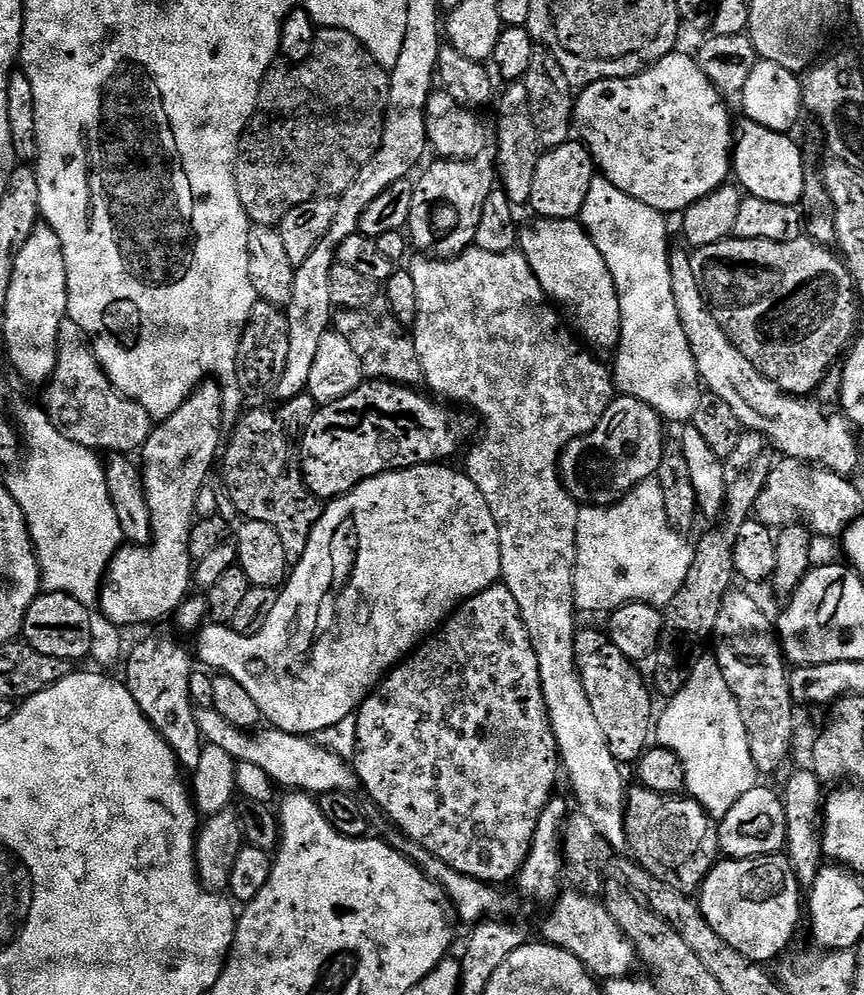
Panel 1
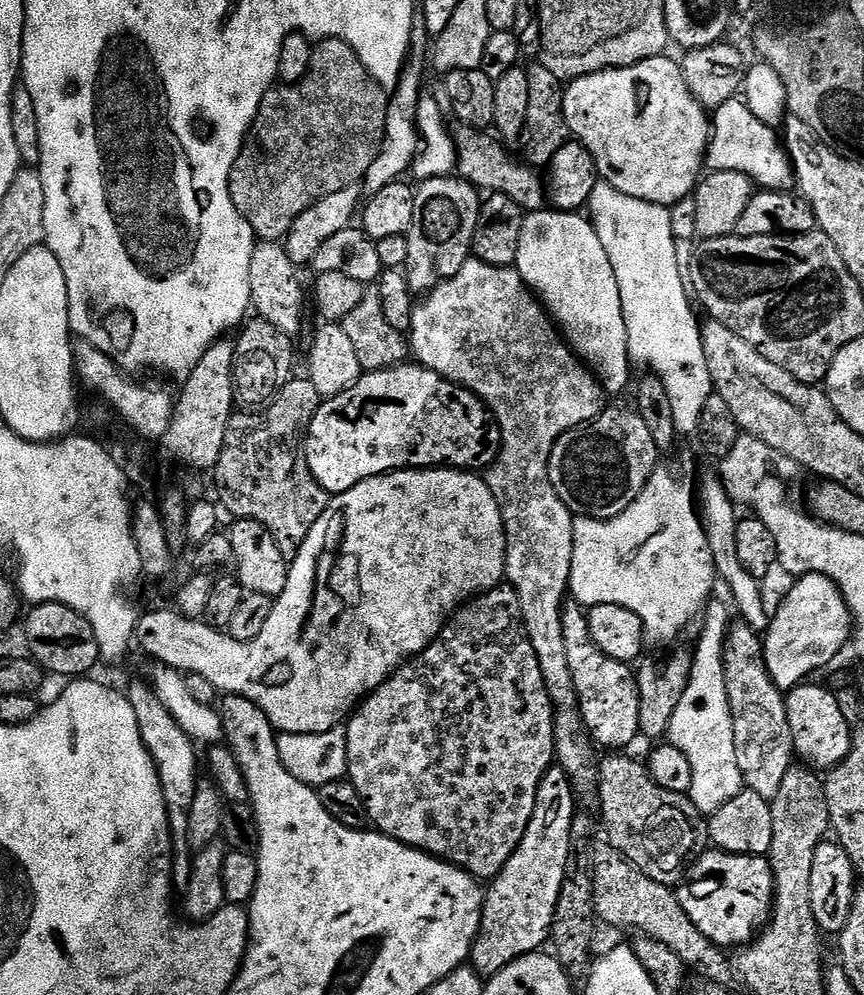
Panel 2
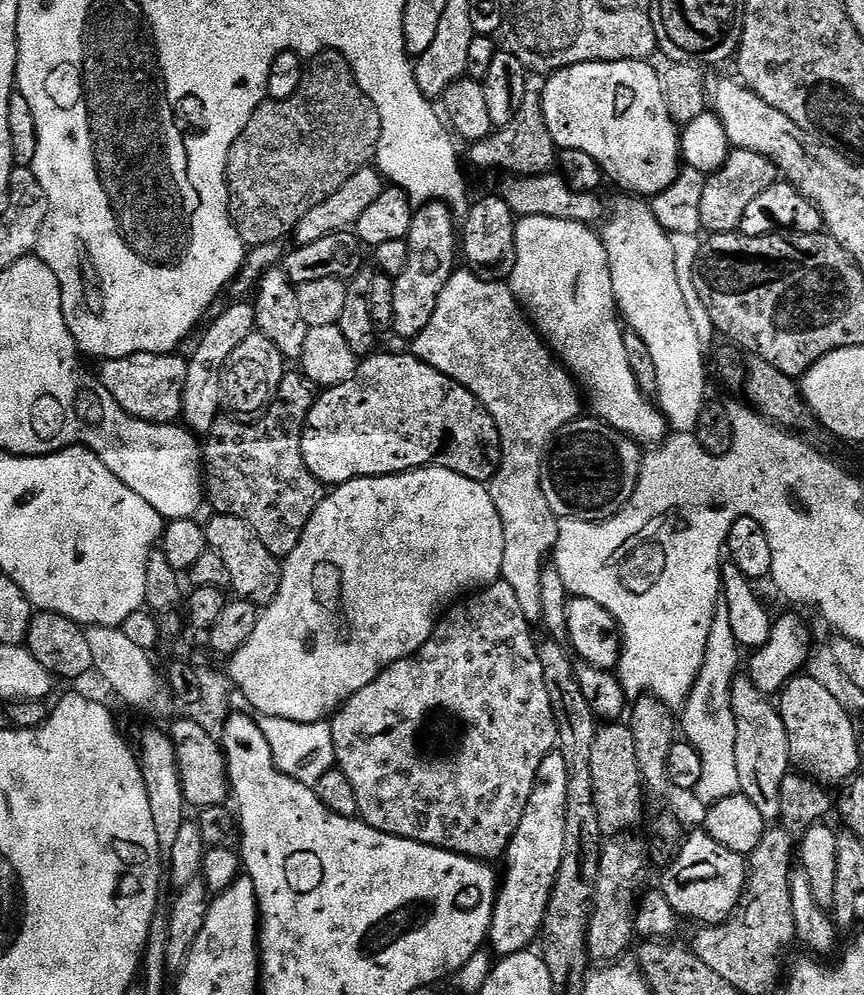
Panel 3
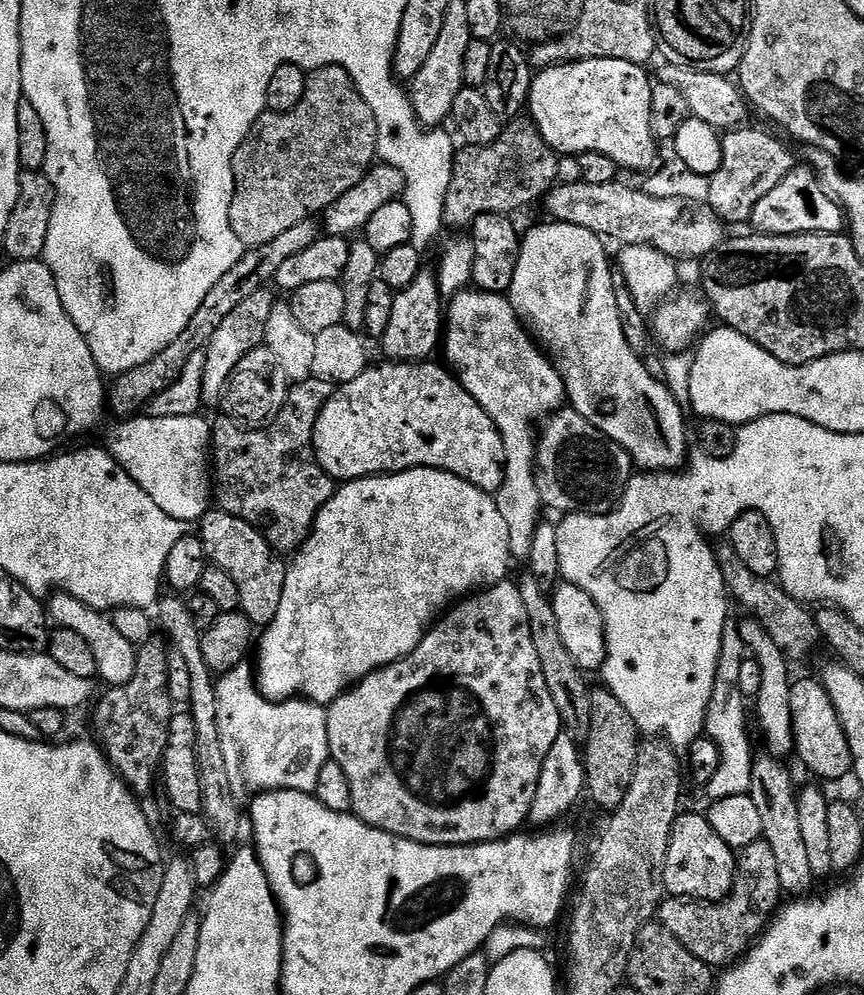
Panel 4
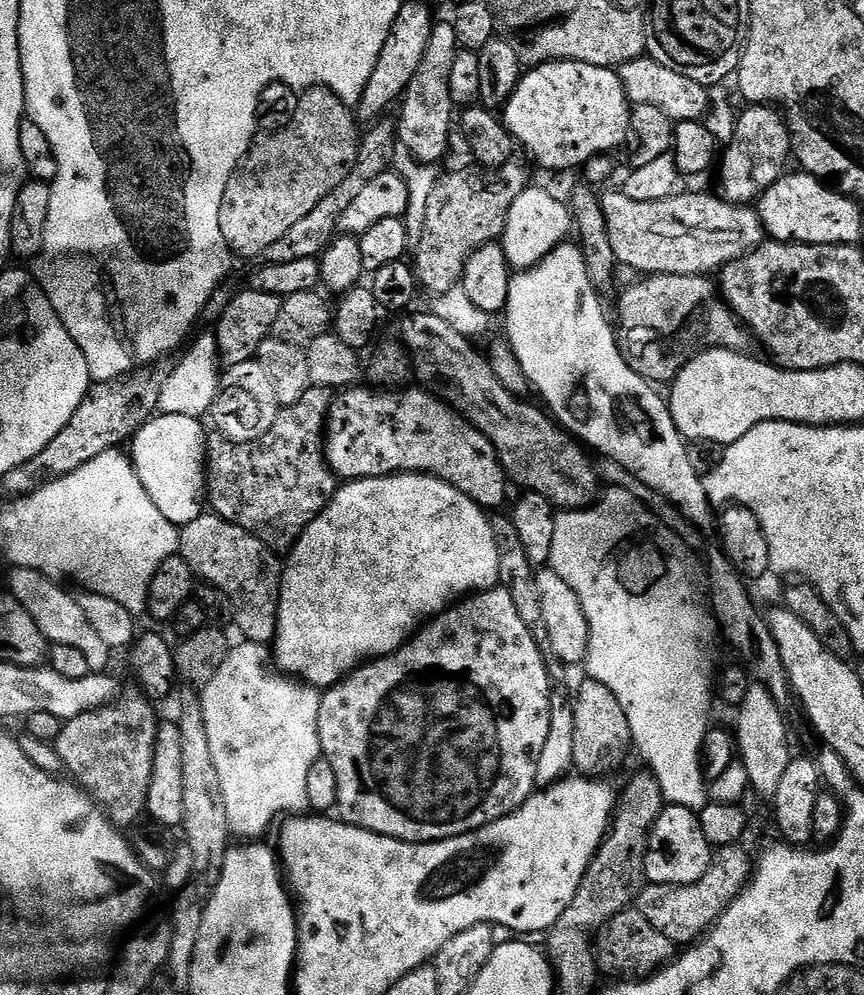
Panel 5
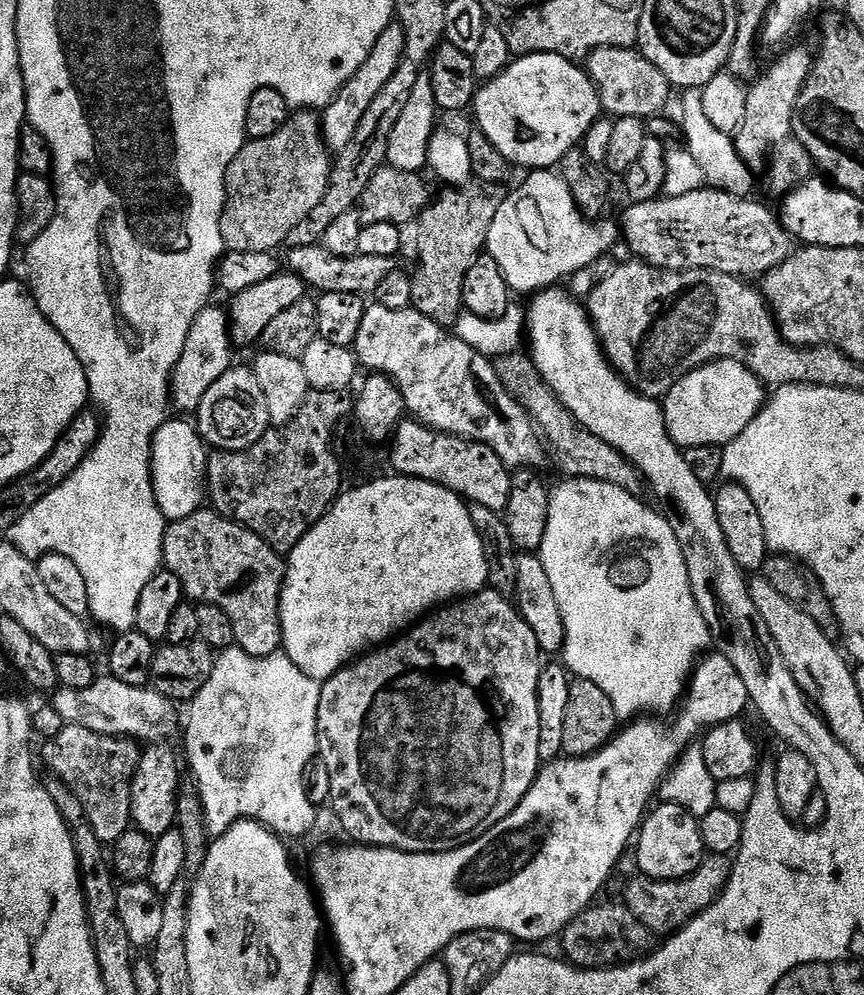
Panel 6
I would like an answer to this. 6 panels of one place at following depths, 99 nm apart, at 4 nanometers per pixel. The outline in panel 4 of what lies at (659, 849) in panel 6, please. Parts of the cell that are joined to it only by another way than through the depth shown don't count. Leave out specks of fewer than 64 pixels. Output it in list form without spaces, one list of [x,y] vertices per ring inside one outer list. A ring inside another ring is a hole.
[[[677,815],[668,839],[668,850],[662,861],[662,888],[669,897],[689,902],[723,900],[732,889],[732,875],[736,873],[736,856],[720,838],[712,833],[707,819],[700,816]]]

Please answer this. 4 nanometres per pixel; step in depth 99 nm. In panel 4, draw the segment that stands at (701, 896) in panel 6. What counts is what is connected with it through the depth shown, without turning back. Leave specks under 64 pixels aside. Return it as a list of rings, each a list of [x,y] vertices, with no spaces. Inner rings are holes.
[[[761,838],[739,849],[736,873],[732,875],[732,889],[723,900],[704,903],[689,902],[683,898],[661,899],[658,923],[692,955],[693,961],[700,963],[701,960],[720,970],[735,964],[752,947],[770,919],[772,903],[780,895],[778,862],[770,846]]]

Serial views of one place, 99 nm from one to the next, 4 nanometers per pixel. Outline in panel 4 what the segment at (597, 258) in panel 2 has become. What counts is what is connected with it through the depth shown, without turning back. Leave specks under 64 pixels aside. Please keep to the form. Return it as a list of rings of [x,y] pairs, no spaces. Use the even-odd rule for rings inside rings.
[[[543,223],[523,233],[520,253],[516,256],[514,278],[506,293],[509,304],[516,311],[517,320],[525,329],[531,330],[535,339],[546,349],[564,382],[567,403],[572,403],[571,411],[587,427],[589,424],[597,428],[600,431],[597,433],[617,449],[625,448],[632,455],[633,462],[640,467],[637,469],[679,469],[685,463],[684,428],[680,425],[679,410],[670,400],[651,400],[647,390],[640,388],[639,382],[635,380],[636,360],[630,355],[628,344],[618,326],[613,327],[612,332],[600,332],[608,320],[608,307],[612,300],[604,296],[602,289],[592,285],[592,247],[598,244],[597,237],[582,230],[582,226]]]

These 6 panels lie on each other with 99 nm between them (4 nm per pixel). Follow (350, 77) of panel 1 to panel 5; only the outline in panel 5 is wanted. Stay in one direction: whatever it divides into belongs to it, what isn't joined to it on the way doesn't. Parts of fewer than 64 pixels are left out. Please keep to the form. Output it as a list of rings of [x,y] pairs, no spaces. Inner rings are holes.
[[[306,88],[300,92],[298,110],[294,110],[294,118],[290,118],[286,126],[265,131],[253,139],[248,152],[232,173],[222,210],[218,214],[222,238],[237,257],[256,256],[260,248],[272,248],[279,240],[281,243],[287,237],[288,231],[301,218],[306,218],[306,214],[310,214],[310,210],[314,210],[314,206],[318,206],[318,202],[322,202],[326,194],[342,186],[360,149],[362,128],[359,126],[361,127],[357,113],[344,104],[338,94],[334,94],[329,88]]]

